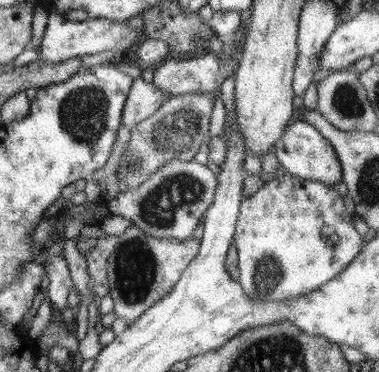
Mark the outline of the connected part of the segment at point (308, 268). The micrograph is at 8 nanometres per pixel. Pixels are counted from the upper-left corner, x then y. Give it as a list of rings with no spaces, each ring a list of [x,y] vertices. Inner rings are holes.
[[[288,172],[272,177],[251,197],[241,201],[238,223],[234,234],[234,246],[238,254],[239,279],[244,293],[252,301],[292,301],[308,295],[326,285],[354,261],[362,245],[362,236],[354,227],[354,221],[346,211],[343,197],[320,181],[310,181],[292,176]],[[324,225],[332,227],[333,235],[322,234]]]

